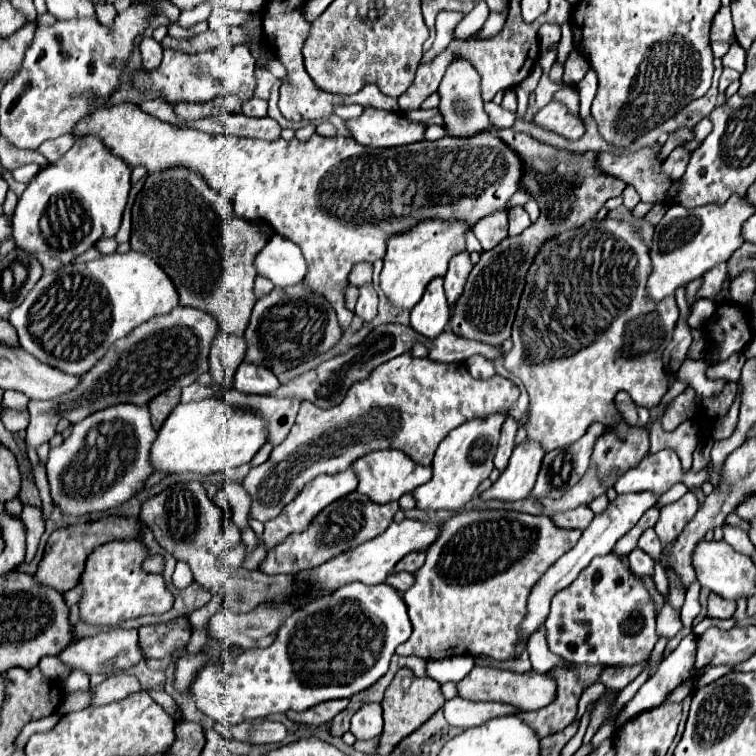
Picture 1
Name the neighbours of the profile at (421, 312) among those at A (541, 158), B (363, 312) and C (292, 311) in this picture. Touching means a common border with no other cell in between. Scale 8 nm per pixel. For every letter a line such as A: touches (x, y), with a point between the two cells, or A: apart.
A: touches (450, 315)
B: apart
C: apart

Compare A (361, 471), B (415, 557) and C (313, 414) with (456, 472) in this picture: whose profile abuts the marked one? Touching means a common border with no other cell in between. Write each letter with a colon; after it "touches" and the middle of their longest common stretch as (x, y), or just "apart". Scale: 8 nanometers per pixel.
A: touches (424, 482)
B: apart
C: touches (462, 424)

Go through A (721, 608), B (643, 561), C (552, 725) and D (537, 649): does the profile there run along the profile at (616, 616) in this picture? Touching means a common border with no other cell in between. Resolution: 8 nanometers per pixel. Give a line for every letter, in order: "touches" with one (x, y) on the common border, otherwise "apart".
A: apart
B: touches (633, 573)
C: touches (588, 664)
D: touches (551, 649)

